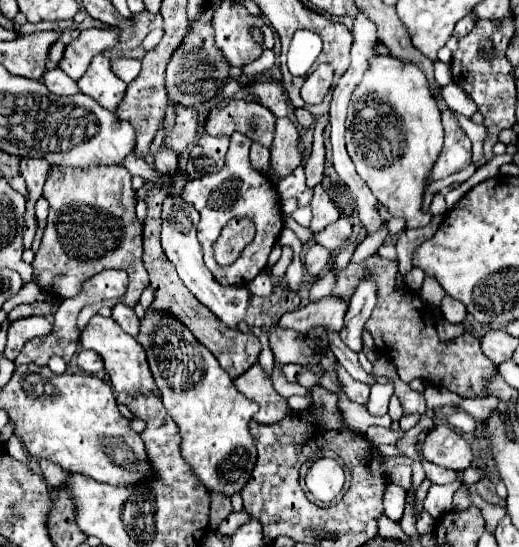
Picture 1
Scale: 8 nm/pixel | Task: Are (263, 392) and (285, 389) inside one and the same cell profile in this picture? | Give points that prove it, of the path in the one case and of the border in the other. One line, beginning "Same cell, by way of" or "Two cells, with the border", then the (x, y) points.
Two cells, with the border (270, 379), (273, 383), (274, 389), (281, 396), (283, 396), (283, 398), (287, 399)

